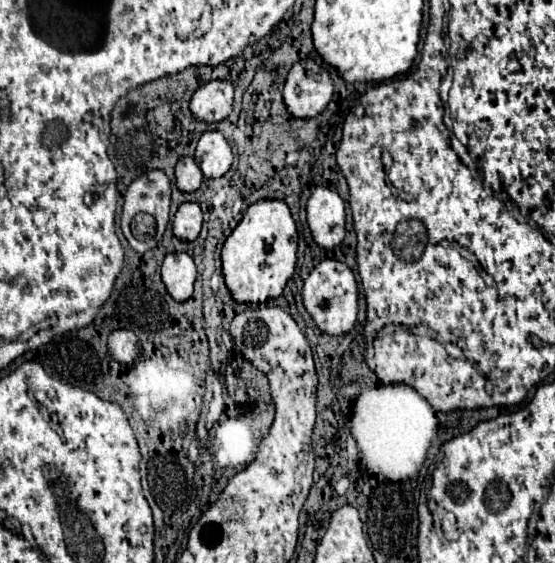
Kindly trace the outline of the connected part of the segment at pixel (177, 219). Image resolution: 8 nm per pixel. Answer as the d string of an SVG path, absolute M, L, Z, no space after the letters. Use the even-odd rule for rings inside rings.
M182 203L174 215L172 233L182 241L194 241L200 233L202 211L198 203Z

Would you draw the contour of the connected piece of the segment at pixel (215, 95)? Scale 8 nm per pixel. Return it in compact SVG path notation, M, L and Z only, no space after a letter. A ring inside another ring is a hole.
M210 81L198 87L190 99L190 111L198 121L216 123L232 113L234 85L228 81Z

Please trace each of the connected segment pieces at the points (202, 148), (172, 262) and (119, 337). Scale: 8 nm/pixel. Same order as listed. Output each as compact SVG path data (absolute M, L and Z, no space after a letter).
M220 131L202 133L196 147L196 163L204 177L222 177L232 165L232 147Z
M170 253L162 263L162 281L176 301L192 297L196 281L196 265L188 253Z
M116 329L108 337L108 351L118 363L132 365L140 357L140 339L128 329Z

